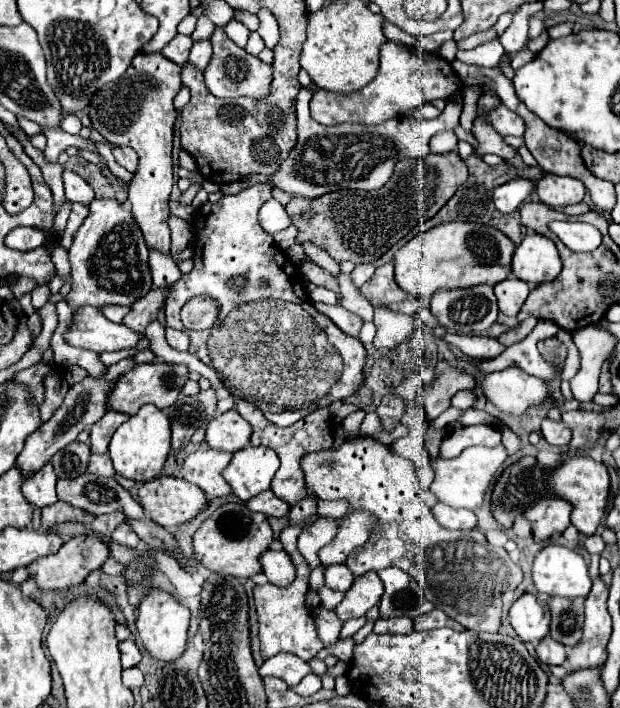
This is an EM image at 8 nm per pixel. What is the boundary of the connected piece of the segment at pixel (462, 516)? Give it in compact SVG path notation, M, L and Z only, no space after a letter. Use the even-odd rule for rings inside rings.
M441 502L433 508L435 520L449 530L471 530L477 526L477 516L471 510L455 510L451 506L445 506Z

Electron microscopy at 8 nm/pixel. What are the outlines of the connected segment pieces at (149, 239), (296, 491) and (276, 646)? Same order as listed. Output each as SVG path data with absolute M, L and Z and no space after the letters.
M137 54L125 76L121 76L113 84L101 86L89 104L89 118L93 128L113 146L129 146L139 154L139 174L135 174L135 180L129 186L133 218L137 220L147 246L167 256L171 254L167 226L167 202L173 186L171 146L173 124L177 118L173 98L181 88L179 72L181 66L173 64L163 54Z
M237 400L237 412L253 426L251 444L267 446L277 452L277 456L281 460L281 468L277 470L277 474L271 482L271 490L275 492L275 496L279 496L281 500L295 506L295 502L299 502L305 496L305 474L301 468L301 458L315 450L329 450L333 444L333 424L331 424L329 408L317 408L315 412L307 414L305 418L301 418L299 422L295 422L293 426L287 426L287 428L279 428L279 426L271 424L263 416L263 412L253 402L247 402L247 400Z
M309 518L305 524L287 524L281 530L281 544L283 550L291 556L295 568L297 568L297 576L295 582L289 584L287 588L279 588L273 584L263 584L263 586L255 586L253 590L253 598L255 598L255 608L257 608L257 622L259 622L259 640L261 640L261 656L263 660L277 656L281 652L289 652L299 656L301 660L309 662L321 648L323 642L319 640L317 634L317 626L311 614L311 608L305 604L305 596L309 592L309 566L307 562L301 558L301 554L297 552L297 536L303 532L303 528L307 528L313 522L313 518Z

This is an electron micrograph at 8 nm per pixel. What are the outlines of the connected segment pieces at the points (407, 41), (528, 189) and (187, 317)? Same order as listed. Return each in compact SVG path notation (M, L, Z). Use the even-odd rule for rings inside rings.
M390 22L383 23L383 31L389 41L405 44L405 46L413 46L413 37Z
M515 178L507 184L501 184L493 192L493 204L499 212L511 214L515 212L533 192L533 182L527 178Z
M208 295L199 296L189 300L183 308L181 308L181 320L185 324L185 328L191 330L205 330L211 328L213 322L217 319L219 305Z

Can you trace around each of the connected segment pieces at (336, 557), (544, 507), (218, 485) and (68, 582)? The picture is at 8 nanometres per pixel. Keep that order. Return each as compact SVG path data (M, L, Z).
M353 512L351 516L347 516L345 522L339 526L335 538L319 550L321 564L331 566L345 562L345 558L353 548L365 544L365 540L371 534L371 524L373 516L369 512Z
M545 494L533 502L533 506L525 512L525 516L531 520L535 540L547 540L557 532L563 532L569 526L569 514L571 514L571 502L565 498Z
M201 448L189 454L183 462L183 478L197 484L209 498L231 494L231 486L223 480L223 470L231 462L229 452Z
M77 536L65 542L57 554L35 560L27 570L29 578L35 580L39 590L69 590L73 586L83 584L93 570L99 570L107 562L107 558L109 558L109 548L97 536Z

